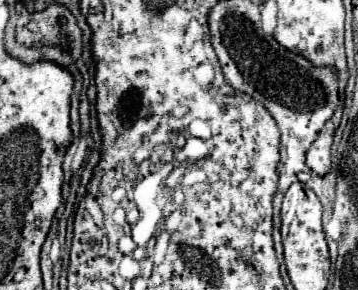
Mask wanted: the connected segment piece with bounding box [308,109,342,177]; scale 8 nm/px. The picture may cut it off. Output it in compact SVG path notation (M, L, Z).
M336 109L334 117L322 127L320 135L316 137L316 145L310 147L308 167L320 177L330 173L330 145L332 145L332 139L334 139L334 131L340 125L340 119L342 119L342 111Z

